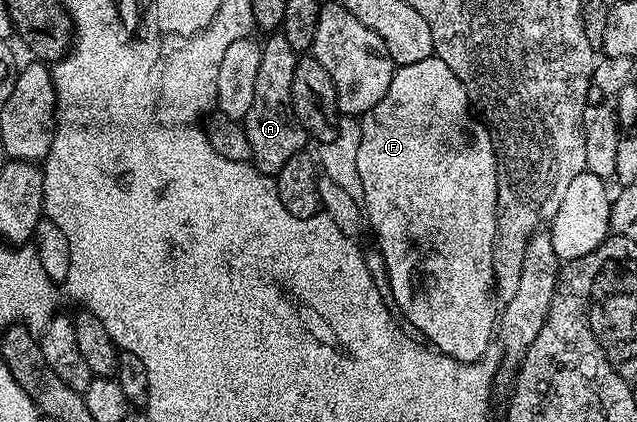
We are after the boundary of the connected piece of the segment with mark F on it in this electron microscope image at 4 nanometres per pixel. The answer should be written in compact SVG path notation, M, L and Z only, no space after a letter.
M435 54L428 56L424 61L398 67L392 77L392 85L388 85L388 93L380 97L378 104L368 114L361 116L360 122L362 132L360 147L356 152L356 164L357 172L360 173L360 185L364 189L361 206L364 208L365 222L367 219L374 230L374 239L378 242L382 263L386 266L386 283L390 286L391 295L389 298L392 303L394 298L393 306L398 306L402 310L401 318L406 318L415 327L413 330L439 355L447 355L448 358L461 363L475 363L491 350L490 339L492 343L496 335L496 320L500 315L499 308L494 308L496 296L492 273L492 253L498 228L498 182L494 142L490 139L490 132L486 130L485 123L475 116L464 85L460 85L460 77L456 77L456 73L452 73L452 69L448 69L448 65L444 65L444 61L440 61Z

